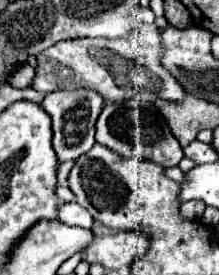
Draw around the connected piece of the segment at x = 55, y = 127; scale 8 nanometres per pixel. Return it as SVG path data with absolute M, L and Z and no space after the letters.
M76 90L76 92L52 92L46 94L42 102L44 112L52 120L52 148L58 156L58 162L76 160L82 154L86 154L94 146L94 124L102 110L102 98L92 90Z

